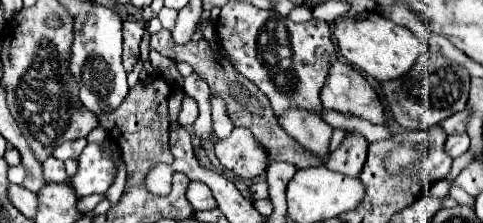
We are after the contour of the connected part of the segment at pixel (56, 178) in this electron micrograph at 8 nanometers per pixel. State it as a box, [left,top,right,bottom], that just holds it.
[42,156,68,184]

